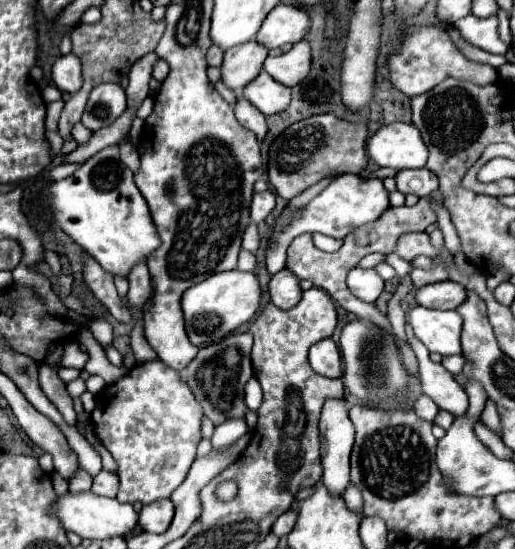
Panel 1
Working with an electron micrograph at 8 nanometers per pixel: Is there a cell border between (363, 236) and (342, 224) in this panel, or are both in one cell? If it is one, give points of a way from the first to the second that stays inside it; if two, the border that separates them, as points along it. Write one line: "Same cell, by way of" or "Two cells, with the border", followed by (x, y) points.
Two cells, with the border (343, 239), (348, 233), (351, 233), (358, 227), (364, 226), (366, 223), (376, 222), (391, 206)

